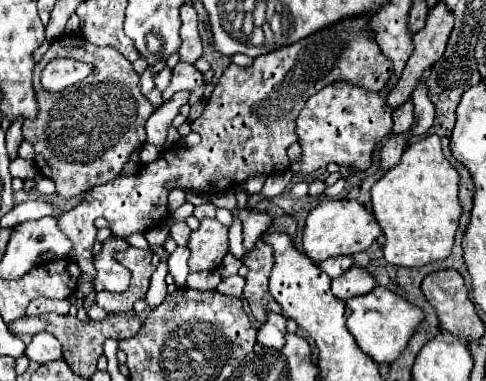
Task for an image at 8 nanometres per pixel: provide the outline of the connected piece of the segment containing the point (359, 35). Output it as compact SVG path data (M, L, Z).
M349 18L337 22L291 46L257 56L249 68L229 64L207 100L203 114L195 120L195 132L201 136L199 146L167 150L159 160L141 166L133 176L119 176L113 182L89 190L81 204L59 218L59 228L73 242L69 258L81 266L77 298L93 290L93 244L95 220L105 218L112 235L122 239L133 232L147 232L167 216L167 180L177 180L179 188L193 188L213 195L231 186L243 184L257 174L277 174L289 170L287 148L297 142L295 118L309 96L317 94L331 82L353 82L353 86L381 92L393 72L391 62L367 32L369 18Z

